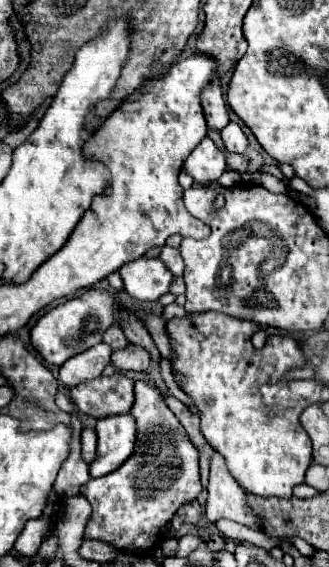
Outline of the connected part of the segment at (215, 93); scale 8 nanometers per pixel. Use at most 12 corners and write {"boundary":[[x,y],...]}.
{"boundary":[[216,81],[202,89],[200,103],[208,127],[228,125],[222,87]]}

